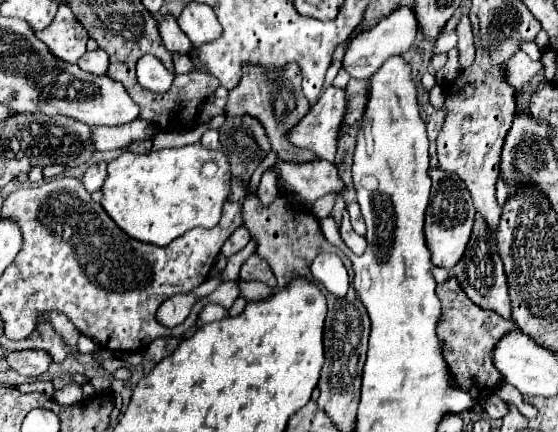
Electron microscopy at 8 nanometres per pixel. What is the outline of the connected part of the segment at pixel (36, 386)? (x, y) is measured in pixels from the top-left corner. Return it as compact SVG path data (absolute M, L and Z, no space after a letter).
M31 382L31 384L21 384L21 386L17 386L23 394L27 394L27 392L41 392L41 394L45 394L45 396L53 396L53 392L55 392L55 388L51 382Z

